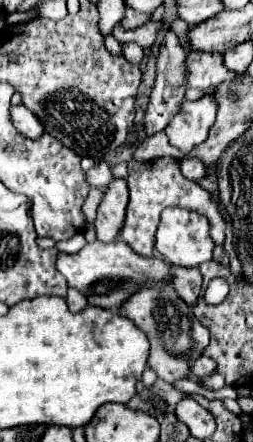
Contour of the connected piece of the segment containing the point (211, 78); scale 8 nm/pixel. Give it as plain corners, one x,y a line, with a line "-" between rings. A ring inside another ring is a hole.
191,51
185,59
187,69
187,87
197,87
207,91
211,85
219,85
223,81
235,79
235,73
231,73
223,65
221,53
203,53
203,51

